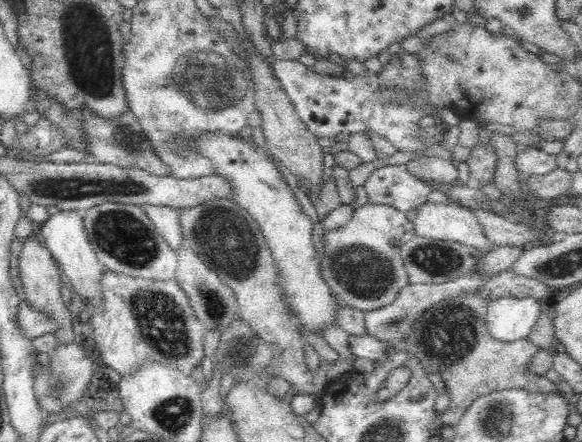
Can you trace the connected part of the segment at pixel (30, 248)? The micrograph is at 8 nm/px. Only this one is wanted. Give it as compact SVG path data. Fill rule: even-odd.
M37 228L33 229L31 235L23 242L23 247L18 257L18 268L25 292L25 301L31 304L35 310L47 312L57 322L57 329L62 327L72 329L71 314L67 310L66 303L63 302L60 292L64 278L61 276L60 269L53 256L43 245L42 237Z

